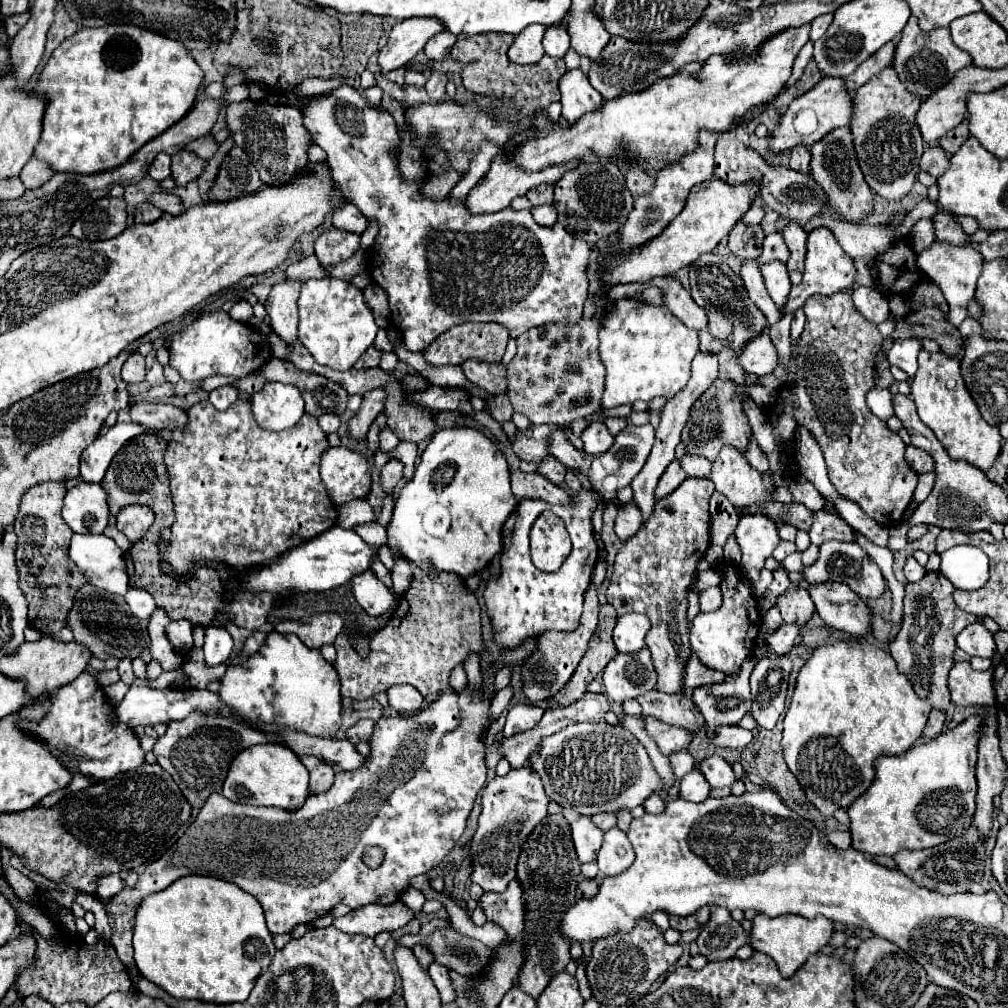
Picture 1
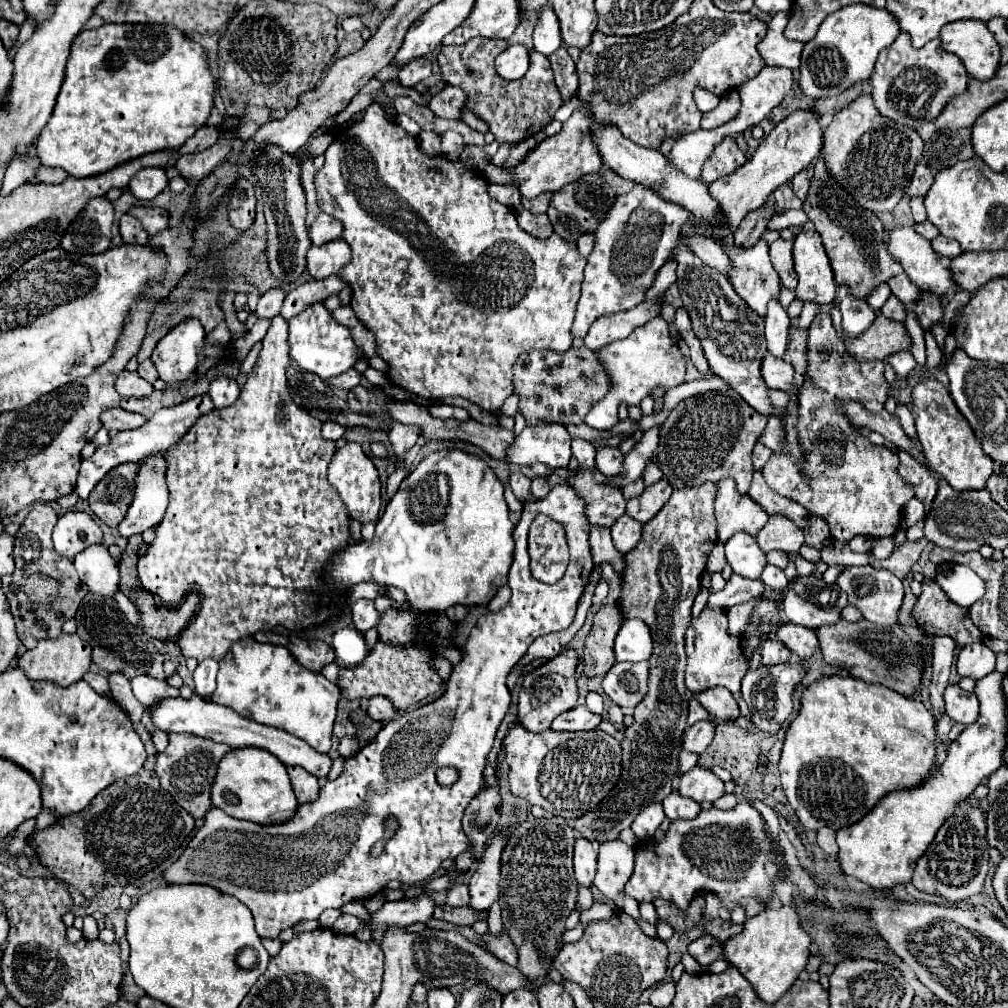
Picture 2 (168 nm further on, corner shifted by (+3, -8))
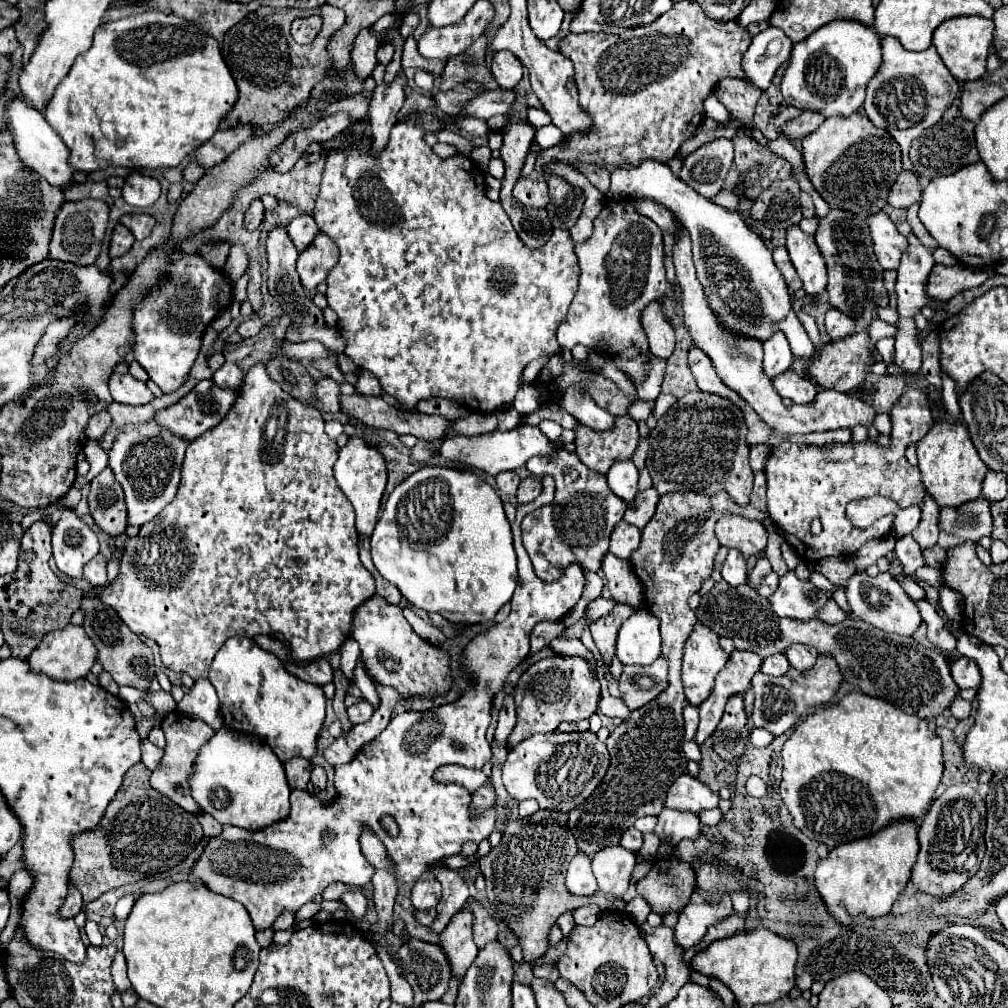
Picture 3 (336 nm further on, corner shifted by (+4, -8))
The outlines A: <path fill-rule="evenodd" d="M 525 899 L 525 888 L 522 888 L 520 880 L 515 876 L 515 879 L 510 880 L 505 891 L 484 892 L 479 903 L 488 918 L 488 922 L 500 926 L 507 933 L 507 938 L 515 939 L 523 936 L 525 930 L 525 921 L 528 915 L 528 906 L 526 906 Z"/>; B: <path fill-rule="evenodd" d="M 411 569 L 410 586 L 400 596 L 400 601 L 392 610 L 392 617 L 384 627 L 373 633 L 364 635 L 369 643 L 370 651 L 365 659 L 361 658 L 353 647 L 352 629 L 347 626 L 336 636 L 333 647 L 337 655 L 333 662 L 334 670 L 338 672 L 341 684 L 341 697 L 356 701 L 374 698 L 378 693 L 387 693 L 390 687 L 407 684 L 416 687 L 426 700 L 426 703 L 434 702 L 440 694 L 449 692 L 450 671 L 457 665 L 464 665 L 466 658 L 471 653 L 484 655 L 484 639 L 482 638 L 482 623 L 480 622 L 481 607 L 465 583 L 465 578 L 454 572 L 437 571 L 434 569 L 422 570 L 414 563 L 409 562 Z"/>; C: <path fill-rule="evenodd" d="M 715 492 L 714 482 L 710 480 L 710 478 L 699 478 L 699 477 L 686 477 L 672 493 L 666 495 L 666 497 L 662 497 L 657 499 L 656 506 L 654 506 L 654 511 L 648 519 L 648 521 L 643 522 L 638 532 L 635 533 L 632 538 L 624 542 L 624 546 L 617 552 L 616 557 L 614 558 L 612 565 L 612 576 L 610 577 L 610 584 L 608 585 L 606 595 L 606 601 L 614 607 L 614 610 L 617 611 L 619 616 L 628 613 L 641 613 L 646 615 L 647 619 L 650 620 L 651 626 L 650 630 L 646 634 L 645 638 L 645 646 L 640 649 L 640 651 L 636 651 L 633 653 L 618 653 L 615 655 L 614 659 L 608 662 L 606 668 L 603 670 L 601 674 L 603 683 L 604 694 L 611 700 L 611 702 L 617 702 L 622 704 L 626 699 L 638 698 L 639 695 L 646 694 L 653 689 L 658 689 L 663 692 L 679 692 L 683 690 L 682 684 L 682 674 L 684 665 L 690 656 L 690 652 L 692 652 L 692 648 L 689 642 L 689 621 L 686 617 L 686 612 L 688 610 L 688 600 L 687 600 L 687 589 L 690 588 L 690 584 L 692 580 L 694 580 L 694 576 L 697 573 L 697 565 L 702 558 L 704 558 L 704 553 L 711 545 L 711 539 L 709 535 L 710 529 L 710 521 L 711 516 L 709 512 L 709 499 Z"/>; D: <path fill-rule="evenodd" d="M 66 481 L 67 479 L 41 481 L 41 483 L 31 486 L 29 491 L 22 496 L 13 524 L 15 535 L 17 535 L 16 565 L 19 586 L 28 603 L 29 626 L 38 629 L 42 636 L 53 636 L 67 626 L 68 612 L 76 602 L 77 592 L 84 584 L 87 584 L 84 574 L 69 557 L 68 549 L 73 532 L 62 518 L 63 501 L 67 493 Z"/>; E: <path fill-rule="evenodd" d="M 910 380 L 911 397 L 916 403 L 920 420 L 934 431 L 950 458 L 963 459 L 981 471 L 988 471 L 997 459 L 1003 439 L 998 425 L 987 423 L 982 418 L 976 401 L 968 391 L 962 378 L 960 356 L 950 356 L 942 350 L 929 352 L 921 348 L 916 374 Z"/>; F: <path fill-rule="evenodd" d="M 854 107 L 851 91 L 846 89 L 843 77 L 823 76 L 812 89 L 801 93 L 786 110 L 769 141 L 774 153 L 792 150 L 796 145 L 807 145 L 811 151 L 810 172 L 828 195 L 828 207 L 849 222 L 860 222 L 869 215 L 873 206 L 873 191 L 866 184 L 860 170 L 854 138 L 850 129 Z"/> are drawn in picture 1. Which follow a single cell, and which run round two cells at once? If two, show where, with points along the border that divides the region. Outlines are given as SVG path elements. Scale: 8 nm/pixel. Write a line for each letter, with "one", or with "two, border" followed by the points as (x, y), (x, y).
A: one
B: one
C: two, border (645, 646), (649, 651), (652, 664), (657, 672), (656, 688)
D: one
E: one
F: two, border (848, 126), (838, 126), (830, 130), (809, 146)

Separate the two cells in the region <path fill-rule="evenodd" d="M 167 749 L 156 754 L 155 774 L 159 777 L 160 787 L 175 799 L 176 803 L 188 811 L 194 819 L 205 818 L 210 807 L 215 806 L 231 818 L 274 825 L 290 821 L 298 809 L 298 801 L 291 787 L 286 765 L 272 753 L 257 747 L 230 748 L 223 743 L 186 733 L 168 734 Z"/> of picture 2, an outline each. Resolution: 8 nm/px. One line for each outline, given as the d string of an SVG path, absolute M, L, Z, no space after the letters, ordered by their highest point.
M186 733L168 734L167 749L156 754L155 774L159 777L160 787L175 799L176 803L188 811L194 819L205 818L211 803L211 784L215 779L217 764L223 758L228 745Z
M257 747L230 748L217 764L211 784L212 806L225 811L231 818L274 825L290 821L298 809L298 801L291 787L286 765L272 753Z

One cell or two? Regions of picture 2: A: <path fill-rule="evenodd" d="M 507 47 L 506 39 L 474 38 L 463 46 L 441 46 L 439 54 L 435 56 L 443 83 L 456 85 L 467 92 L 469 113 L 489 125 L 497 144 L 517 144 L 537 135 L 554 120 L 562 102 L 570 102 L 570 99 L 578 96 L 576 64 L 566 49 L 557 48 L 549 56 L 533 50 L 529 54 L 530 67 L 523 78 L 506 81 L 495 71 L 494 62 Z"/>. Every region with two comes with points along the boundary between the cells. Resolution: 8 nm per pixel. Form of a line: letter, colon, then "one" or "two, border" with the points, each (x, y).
A: two, border (547, 56), (546, 58), (551, 69), (551, 78), (562, 101)

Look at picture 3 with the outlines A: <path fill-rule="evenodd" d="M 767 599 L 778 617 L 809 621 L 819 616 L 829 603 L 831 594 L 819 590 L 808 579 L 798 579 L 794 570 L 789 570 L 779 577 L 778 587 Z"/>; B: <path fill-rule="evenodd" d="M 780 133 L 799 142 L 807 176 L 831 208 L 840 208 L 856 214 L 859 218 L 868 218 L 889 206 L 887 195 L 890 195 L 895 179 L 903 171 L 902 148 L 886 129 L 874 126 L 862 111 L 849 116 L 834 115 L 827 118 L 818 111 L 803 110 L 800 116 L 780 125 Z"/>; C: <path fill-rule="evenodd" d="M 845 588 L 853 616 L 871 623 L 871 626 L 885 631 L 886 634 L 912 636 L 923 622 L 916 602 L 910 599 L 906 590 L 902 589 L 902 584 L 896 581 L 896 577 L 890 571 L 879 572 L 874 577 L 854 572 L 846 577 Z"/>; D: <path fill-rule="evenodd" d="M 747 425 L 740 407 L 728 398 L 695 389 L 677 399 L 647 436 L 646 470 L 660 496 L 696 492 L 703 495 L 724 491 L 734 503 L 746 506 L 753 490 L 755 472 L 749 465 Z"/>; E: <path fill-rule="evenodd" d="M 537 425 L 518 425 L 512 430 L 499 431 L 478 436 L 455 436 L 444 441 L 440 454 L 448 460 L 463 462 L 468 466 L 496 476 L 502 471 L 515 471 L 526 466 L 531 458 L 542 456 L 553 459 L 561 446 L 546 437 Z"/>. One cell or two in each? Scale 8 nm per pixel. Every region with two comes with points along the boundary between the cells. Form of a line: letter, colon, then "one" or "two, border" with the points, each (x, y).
A: one
B: two, border (827, 118), (813, 130), (799, 142)
C: one
D: one
E: one

